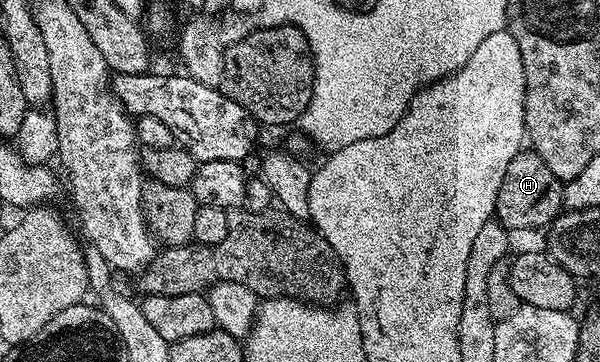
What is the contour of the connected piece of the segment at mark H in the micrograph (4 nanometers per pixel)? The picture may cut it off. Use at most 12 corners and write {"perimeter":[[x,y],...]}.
{"perimeter":[[541,155],[505,167],[494,216],[542,230],[564,212],[563,186]]}

